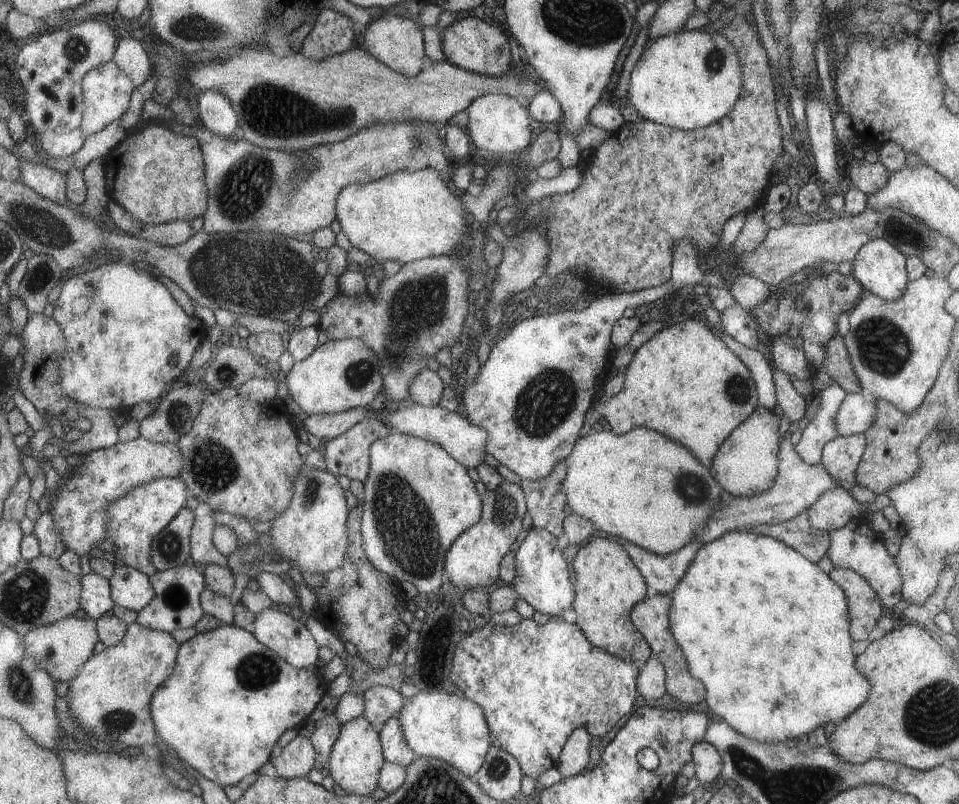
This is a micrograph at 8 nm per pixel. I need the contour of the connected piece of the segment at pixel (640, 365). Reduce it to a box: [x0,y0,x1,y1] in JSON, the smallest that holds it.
[602,318,756,470]

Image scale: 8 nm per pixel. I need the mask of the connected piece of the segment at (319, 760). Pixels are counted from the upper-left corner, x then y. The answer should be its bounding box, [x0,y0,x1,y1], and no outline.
[310,713,341,770]

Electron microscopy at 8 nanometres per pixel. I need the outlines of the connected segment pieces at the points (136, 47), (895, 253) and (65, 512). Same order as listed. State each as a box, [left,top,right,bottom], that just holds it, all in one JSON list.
[[114,36,151,87],[851,238,907,301],[50,437,182,557]]

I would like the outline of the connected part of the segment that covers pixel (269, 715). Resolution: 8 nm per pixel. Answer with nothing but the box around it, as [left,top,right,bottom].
[148,624,323,788]

